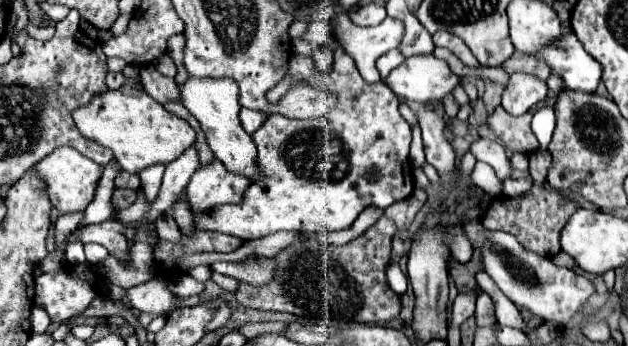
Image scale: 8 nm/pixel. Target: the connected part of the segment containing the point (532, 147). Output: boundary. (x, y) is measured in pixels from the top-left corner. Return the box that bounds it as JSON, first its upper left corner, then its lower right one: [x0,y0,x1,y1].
[488,88,564,154]

